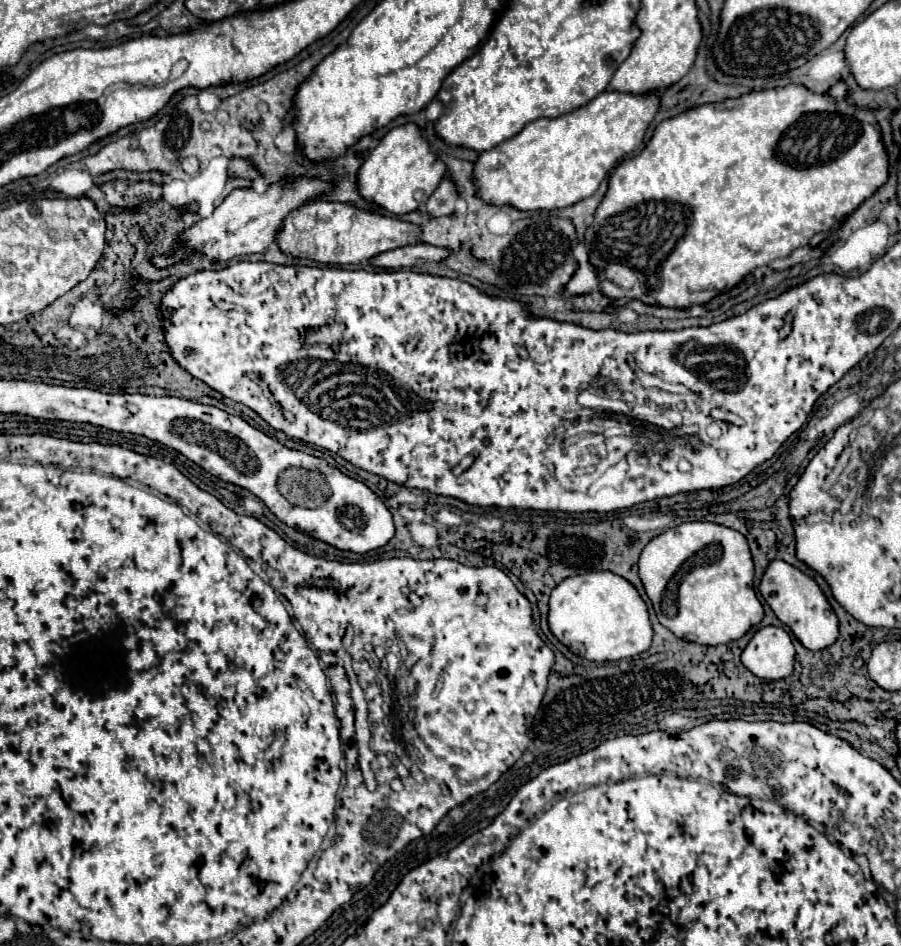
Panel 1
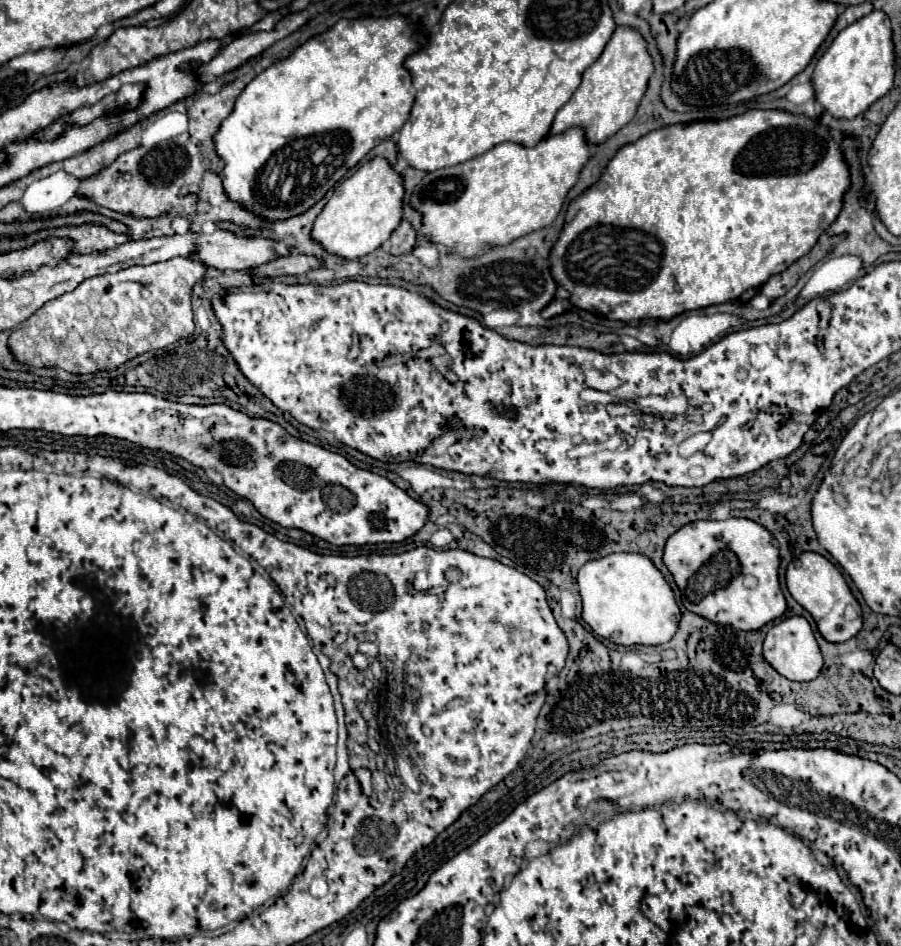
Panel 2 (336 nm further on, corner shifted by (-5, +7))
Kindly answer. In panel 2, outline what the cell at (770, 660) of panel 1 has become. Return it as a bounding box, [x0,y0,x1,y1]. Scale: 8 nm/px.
[762,615,822,681]

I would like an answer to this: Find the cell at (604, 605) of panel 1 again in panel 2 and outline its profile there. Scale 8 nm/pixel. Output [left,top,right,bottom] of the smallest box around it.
[576,553,680,645]

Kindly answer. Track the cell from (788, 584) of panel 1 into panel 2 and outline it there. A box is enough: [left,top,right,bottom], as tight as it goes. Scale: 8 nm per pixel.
[786,553,862,643]

